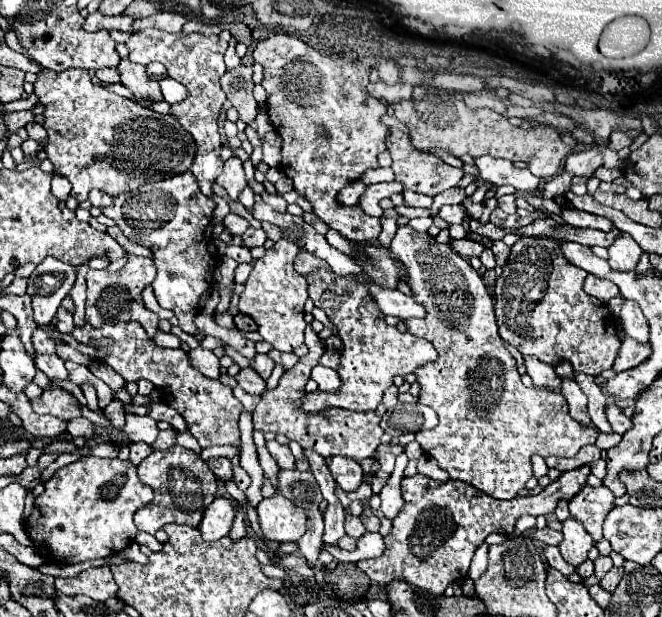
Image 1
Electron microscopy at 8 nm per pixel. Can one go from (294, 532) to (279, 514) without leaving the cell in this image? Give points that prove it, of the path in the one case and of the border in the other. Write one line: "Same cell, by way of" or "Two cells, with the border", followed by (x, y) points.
Same cell, by way of (286, 522)

